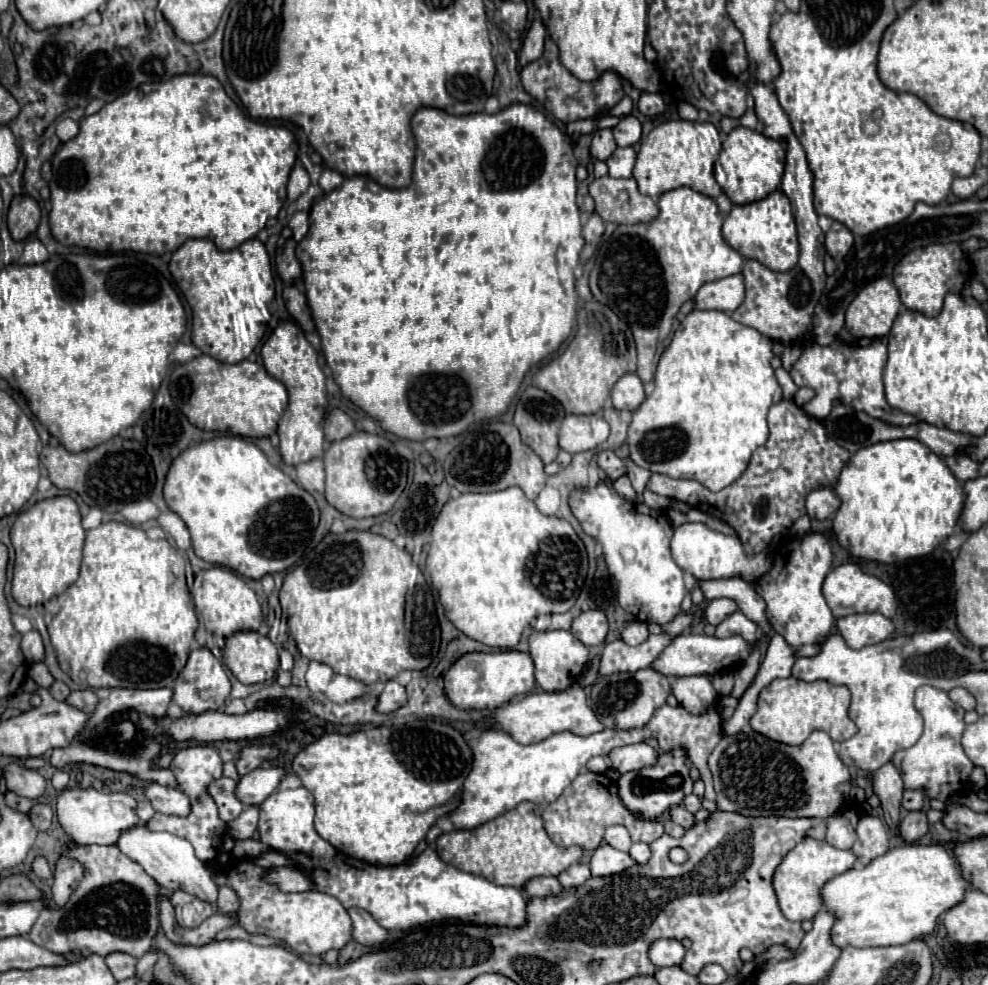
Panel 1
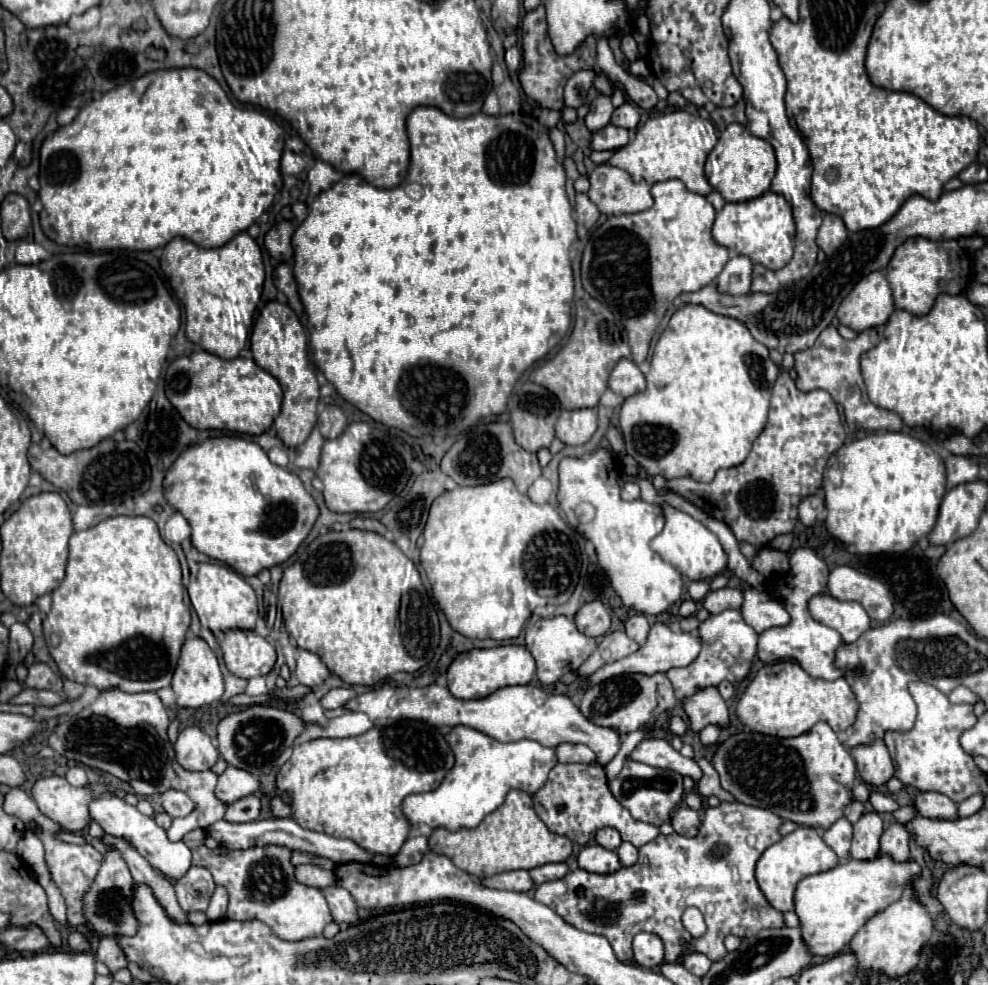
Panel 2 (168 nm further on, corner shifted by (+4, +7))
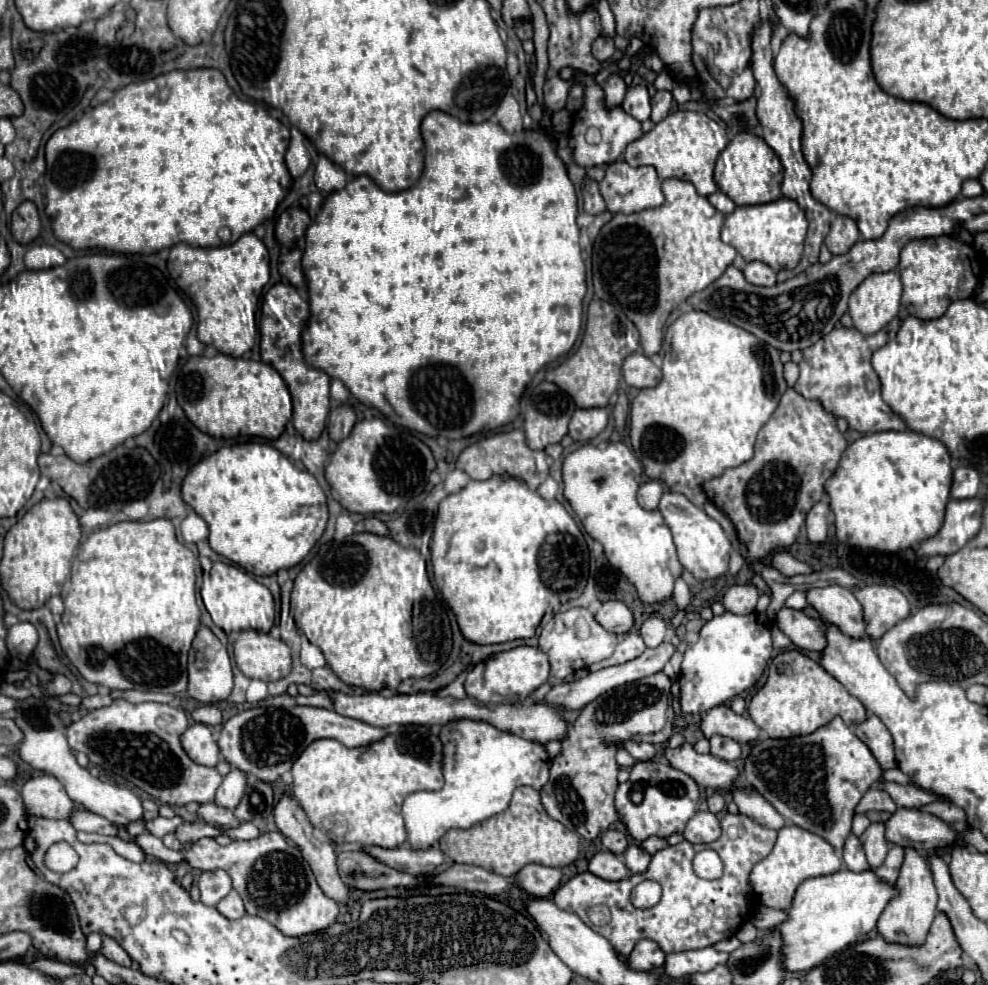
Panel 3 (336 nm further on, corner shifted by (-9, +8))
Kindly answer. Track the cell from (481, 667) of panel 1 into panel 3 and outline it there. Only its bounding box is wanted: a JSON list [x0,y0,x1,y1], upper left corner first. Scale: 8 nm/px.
[464,647,550,703]

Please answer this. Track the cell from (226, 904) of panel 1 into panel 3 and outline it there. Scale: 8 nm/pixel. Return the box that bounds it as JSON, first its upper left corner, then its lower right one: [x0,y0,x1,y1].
[216,889,246,919]

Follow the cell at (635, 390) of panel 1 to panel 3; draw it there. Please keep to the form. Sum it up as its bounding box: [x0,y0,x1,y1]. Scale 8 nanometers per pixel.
[622,353,662,389]

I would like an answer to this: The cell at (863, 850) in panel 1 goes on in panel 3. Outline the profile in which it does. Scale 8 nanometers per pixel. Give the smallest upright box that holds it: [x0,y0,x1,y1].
[860,821,888,869]

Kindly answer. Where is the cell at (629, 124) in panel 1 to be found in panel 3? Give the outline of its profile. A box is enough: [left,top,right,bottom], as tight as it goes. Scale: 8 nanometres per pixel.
[622,85,650,121]

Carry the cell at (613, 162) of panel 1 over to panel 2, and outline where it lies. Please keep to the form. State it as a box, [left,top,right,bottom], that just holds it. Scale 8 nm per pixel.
[591,126,629,150]

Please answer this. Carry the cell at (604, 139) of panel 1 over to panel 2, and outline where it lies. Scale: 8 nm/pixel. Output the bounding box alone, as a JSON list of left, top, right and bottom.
[585,94,613,132]

